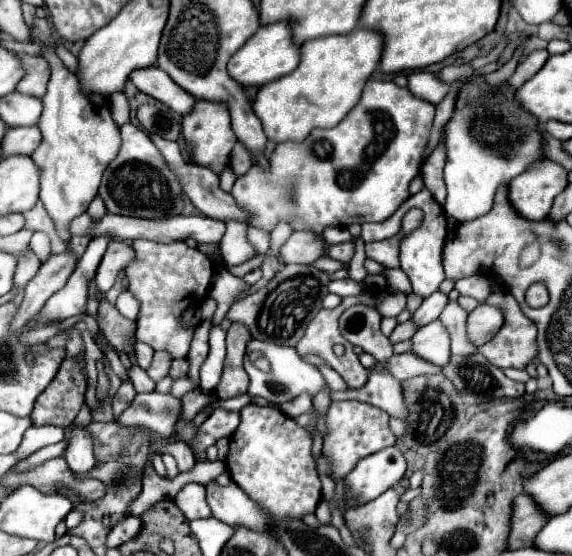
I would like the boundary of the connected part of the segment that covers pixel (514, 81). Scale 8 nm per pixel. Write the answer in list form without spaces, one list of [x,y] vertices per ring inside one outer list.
[[[533,50],[531,54],[527,54],[527,58],[523,62],[519,62],[517,70],[509,78],[509,86],[519,88],[527,78],[531,78],[537,70],[541,70],[541,66],[545,64],[547,58],[549,58],[549,52],[547,50]]]

